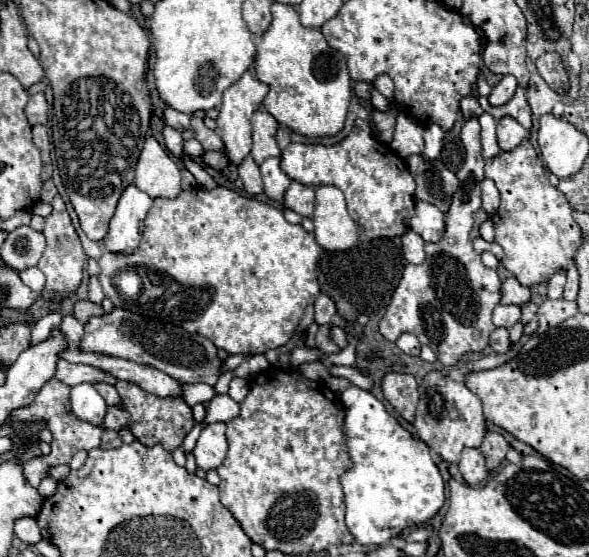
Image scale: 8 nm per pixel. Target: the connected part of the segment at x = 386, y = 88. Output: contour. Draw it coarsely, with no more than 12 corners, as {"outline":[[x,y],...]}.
{"outline":[[379,75],[373,87],[393,101],[393,81],[389,75]]}

